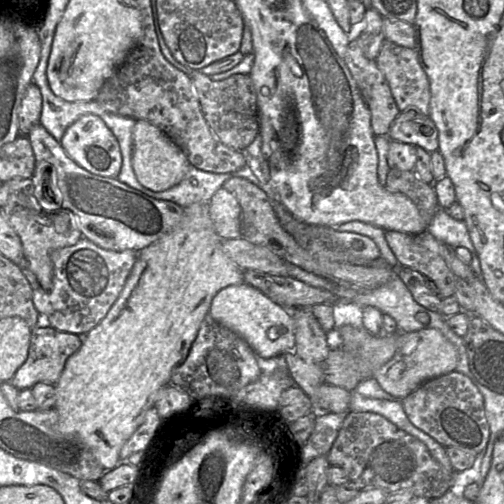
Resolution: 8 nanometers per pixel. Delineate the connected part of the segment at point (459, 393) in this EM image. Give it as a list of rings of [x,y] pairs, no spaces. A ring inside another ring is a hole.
[[[453,371],[428,380],[403,398],[401,403],[410,422],[443,447],[456,447],[474,455],[485,451],[490,429],[483,396],[464,374]]]

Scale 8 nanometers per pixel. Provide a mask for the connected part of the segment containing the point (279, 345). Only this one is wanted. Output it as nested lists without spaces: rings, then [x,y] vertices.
[[[249,284],[221,289],[212,299],[209,314],[218,323],[240,335],[256,356],[271,358],[286,353],[295,345],[295,323],[289,309],[273,302]]]

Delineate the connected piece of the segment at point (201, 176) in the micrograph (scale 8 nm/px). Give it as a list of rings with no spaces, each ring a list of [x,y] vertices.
[[[189,164],[184,178],[175,186],[160,192],[152,190],[140,192],[158,199],[174,202],[181,207],[187,207],[193,203],[209,203],[213,194],[232,177],[241,177],[260,187],[260,180],[246,164],[243,168],[232,173],[212,173],[195,168]]]

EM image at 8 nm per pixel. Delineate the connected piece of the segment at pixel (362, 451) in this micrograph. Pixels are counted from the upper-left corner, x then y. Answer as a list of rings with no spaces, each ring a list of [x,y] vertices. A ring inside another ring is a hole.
[[[348,412],[326,457],[330,466],[341,467],[347,472],[358,491],[379,488],[390,494],[408,490],[415,497],[435,499],[445,494],[453,485],[454,472],[448,473],[432,457],[422,441],[399,429],[383,416],[372,412]]]

